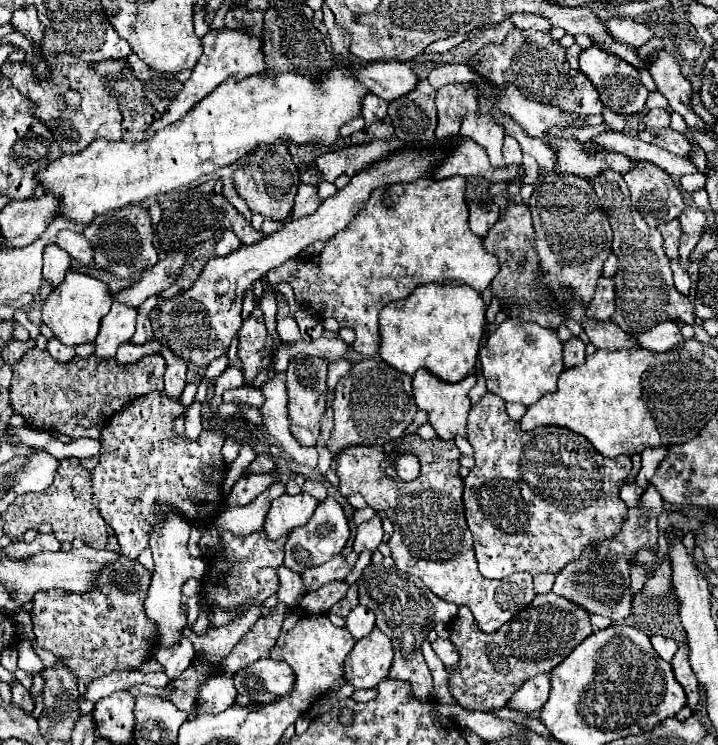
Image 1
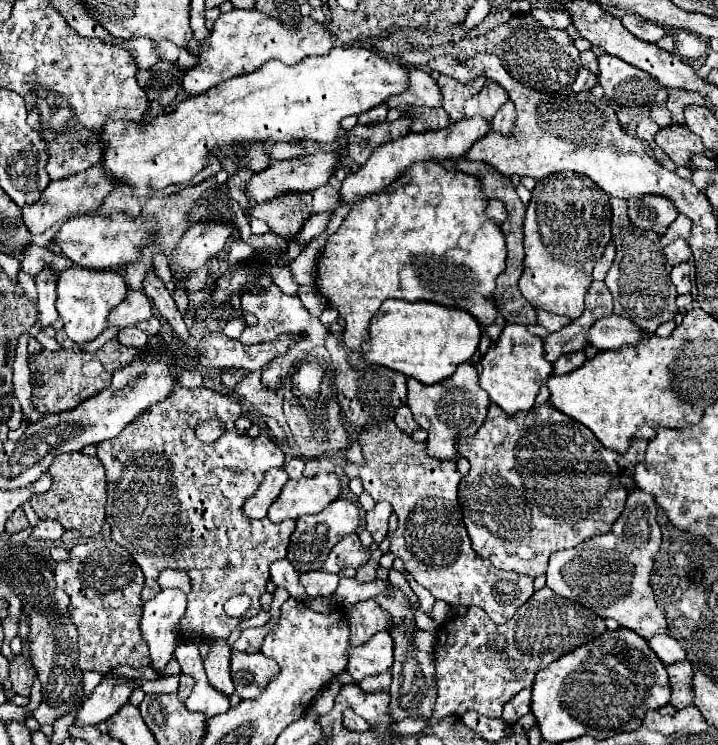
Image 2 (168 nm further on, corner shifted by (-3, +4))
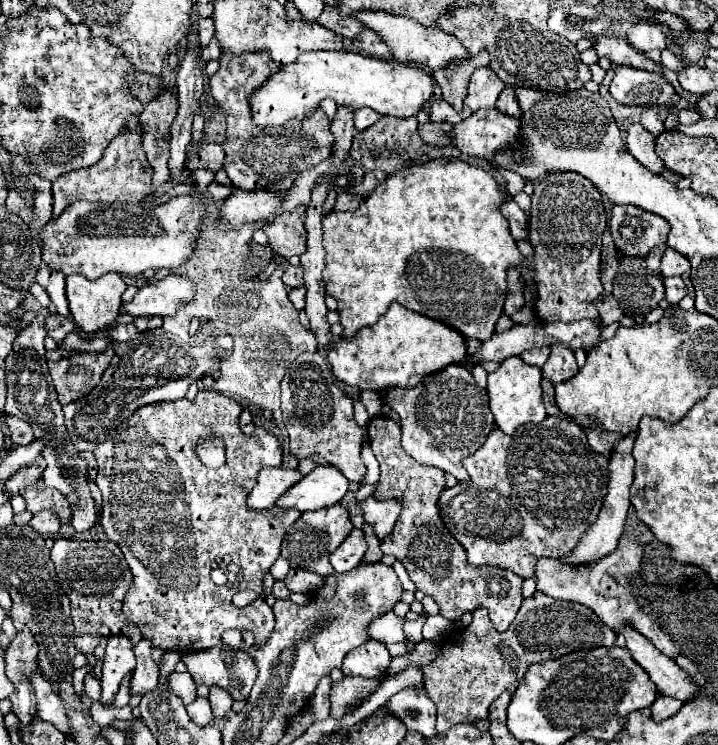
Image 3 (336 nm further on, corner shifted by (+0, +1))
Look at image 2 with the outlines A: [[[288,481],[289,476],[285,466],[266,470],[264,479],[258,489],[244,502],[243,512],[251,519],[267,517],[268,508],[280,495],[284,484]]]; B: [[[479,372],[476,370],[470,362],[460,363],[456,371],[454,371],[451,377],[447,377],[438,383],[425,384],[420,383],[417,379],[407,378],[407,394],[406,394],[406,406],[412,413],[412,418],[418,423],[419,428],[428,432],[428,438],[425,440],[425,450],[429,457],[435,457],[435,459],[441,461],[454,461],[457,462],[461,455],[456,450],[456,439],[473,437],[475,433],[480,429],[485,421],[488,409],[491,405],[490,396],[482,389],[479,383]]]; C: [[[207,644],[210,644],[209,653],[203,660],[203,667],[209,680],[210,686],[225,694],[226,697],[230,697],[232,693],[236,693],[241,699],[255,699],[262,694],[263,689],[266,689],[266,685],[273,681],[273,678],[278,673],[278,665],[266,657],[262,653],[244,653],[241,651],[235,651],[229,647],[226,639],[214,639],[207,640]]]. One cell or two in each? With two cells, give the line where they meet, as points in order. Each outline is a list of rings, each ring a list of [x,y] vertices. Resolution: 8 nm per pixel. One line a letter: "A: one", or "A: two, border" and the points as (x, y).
A: one
B: one
C: two, border (232, 649), (229, 656), (229, 673), (235, 690)

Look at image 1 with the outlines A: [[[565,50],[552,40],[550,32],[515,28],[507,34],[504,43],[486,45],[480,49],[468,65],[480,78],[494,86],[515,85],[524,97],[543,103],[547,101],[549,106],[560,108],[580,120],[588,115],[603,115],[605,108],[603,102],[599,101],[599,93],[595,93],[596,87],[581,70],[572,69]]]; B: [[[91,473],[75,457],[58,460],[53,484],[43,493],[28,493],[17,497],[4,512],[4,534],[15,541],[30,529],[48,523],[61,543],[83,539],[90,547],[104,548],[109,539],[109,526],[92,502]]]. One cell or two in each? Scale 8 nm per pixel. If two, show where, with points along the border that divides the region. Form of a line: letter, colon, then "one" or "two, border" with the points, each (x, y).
A: one
B: one

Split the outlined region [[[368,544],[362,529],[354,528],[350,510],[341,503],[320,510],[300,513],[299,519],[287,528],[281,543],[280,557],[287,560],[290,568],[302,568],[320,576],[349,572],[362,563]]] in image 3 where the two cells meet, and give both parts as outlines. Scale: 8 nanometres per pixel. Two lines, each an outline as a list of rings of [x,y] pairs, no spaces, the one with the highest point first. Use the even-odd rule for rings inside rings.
[[[341,503],[320,510],[300,513],[299,519],[287,528],[286,536],[281,543],[280,557],[287,560],[290,568],[302,568],[326,577],[335,574],[331,566],[329,556],[345,540],[346,536],[353,531],[350,520],[350,510]]]
[[[353,528],[353,531],[346,536],[343,543],[331,552],[329,556],[331,566],[336,573],[349,572],[362,563],[367,548],[368,544],[362,529]]]

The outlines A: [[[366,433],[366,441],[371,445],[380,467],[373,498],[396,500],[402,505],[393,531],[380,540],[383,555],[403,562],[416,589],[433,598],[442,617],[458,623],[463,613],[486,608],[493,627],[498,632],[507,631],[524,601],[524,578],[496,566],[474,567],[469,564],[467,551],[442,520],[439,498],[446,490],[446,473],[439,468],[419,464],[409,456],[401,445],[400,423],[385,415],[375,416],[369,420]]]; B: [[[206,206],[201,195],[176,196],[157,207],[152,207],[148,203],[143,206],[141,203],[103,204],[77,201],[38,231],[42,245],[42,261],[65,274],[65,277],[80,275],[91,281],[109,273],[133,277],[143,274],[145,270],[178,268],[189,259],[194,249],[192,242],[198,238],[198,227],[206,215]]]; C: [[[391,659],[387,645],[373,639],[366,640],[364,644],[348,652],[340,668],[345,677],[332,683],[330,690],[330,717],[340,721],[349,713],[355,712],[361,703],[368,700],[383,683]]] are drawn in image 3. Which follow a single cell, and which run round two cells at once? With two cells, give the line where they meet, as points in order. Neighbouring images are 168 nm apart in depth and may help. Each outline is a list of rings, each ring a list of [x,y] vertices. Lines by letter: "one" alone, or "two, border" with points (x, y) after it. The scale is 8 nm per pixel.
A: one
B: one
C: two, border (345, 676), (364, 677), (383, 677)

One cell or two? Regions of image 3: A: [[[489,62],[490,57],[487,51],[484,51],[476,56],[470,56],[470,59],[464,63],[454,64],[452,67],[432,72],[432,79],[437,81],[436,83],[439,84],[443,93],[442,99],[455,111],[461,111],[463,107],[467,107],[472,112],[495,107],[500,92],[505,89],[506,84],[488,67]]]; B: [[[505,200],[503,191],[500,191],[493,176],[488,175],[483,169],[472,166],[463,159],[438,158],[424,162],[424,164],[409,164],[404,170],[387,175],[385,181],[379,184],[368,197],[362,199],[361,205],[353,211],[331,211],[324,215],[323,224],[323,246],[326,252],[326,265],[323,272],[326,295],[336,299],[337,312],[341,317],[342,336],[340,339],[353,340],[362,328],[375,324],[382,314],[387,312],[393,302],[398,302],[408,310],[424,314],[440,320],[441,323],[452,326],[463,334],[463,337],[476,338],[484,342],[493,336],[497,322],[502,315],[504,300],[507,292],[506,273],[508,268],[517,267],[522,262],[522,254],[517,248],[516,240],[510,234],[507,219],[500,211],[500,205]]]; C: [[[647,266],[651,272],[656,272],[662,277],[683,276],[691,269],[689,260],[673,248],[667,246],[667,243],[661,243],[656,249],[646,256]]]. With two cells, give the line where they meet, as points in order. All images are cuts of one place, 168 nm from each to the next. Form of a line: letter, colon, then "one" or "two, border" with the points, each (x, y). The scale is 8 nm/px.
A: two, border (487, 67), (479, 67), (470, 76), (466, 96), (463, 100), (464, 106)
B: one
C: two, border (668, 247), (659, 259), (659, 271), (661, 274)

